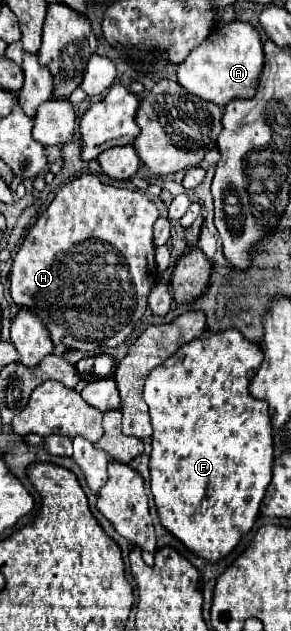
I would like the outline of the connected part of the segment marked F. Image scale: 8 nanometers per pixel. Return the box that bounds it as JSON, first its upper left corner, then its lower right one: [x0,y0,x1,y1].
[144,329,274,561]

